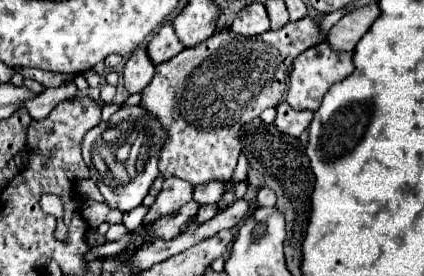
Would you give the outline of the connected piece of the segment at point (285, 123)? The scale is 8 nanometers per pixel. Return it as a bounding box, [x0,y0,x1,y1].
[276,102,314,134]

